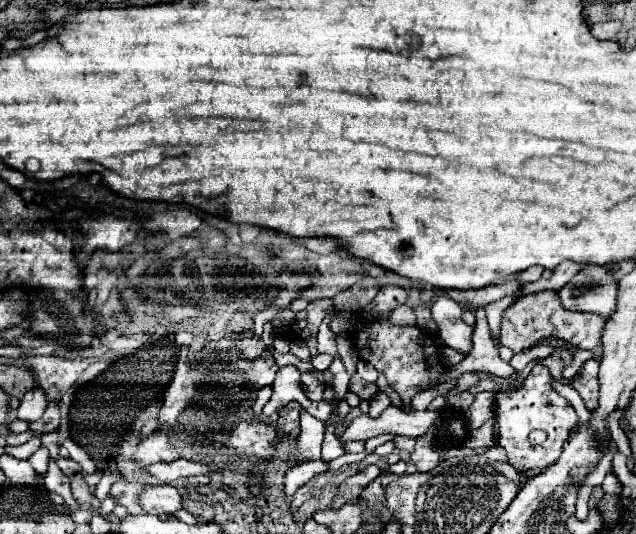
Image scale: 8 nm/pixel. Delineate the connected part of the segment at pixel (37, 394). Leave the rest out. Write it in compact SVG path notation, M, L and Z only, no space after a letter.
M34 387L32 391L28 391L22 401L20 401L20 407L16 411L16 417L22 419L22 421L38 421L42 417L42 413L46 411L48 407L48 401L44 397L44 391L40 391L38 387Z

